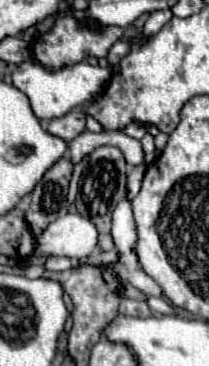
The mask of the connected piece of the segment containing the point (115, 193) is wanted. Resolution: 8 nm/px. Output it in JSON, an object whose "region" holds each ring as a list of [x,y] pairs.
{"region":[[[101,146],[95,148],[89,154],[89,164],[85,166],[81,180],[79,180],[79,192],[77,192],[77,212],[91,220],[97,228],[109,228],[111,226],[111,214],[119,200],[125,196],[125,184],[127,184],[127,166],[125,158],[119,148],[113,146]]]}

